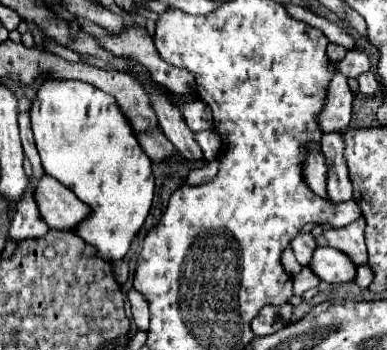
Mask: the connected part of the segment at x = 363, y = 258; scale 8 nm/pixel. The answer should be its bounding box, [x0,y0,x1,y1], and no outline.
[316,217,368,265]

